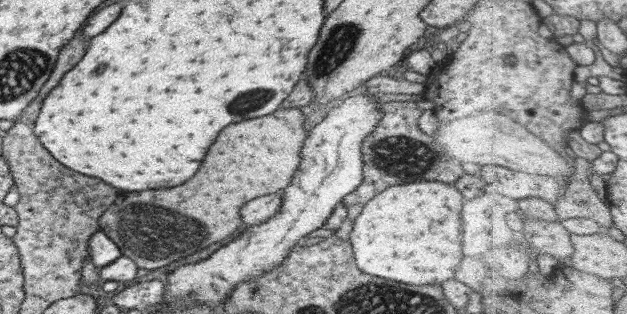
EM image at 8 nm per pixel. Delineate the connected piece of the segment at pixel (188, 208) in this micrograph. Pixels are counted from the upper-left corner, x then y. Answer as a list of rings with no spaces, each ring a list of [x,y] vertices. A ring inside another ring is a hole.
[[[286,108],[286,110],[276,110],[274,114],[254,118],[254,120],[242,120],[238,124],[230,124],[216,136],[212,146],[208,148],[208,154],[202,158],[202,164],[198,172],[186,180],[184,184],[176,188],[164,188],[164,190],[146,190],[146,192],[130,192],[122,194],[116,198],[98,218],[99,230],[102,231],[121,252],[121,256],[130,258],[140,269],[146,269],[146,275],[134,277],[130,283],[135,284],[143,281],[156,279],[166,285],[166,276],[176,268],[186,264],[195,264],[200,260],[208,258],[209,254],[217,248],[220,248],[220,242],[204,244],[204,240],[224,240],[234,230],[242,224],[240,220],[240,206],[256,196],[272,194],[288,186],[292,174],[300,165],[300,152],[304,147],[306,132],[304,120],[306,118],[302,109]],[[160,228],[166,228],[166,236],[154,236]]]

